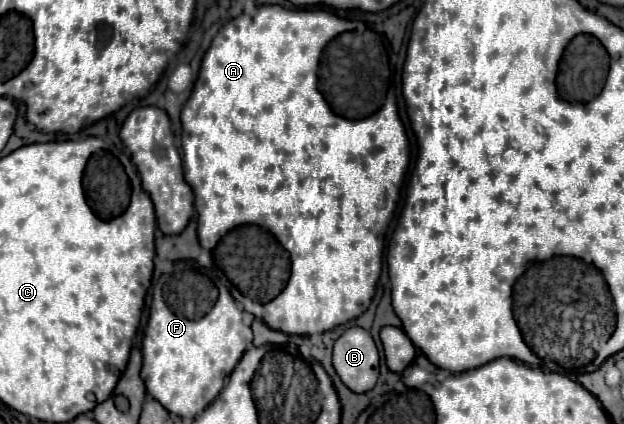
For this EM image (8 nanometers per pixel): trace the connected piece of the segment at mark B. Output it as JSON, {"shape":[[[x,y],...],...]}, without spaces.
{"shape":[[[354,326],[334,342],[332,364],[346,388],[356,394],[370,392],[378,380],[380,358],[372,336]]]}

